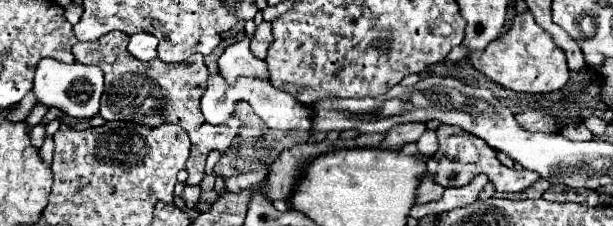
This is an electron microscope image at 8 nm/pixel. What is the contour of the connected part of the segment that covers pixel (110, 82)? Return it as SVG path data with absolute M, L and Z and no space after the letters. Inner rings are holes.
M111 31L111 35L103 35L95 43L77 43L73 47L73 55L83 65L97 65L105 73L105 93L101 99L101 117L107 121L133 121L145 127L159 127L161 123L181 125L191 137L191 157L187 161L189 185L199 185L205 177L205 159L211 151L225 153L239 133L241 121L237 113L233 113L227 123L211 125L205 121L199 101L205 91L207 67L203 55L191 55L189 63L163 63L153 59L149 63L137 61L127 51L129 37L121 31Z

